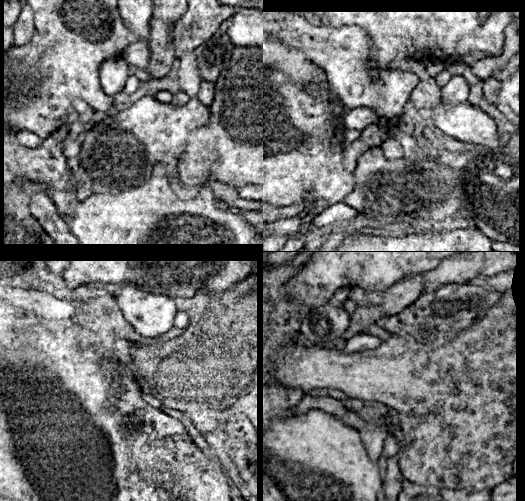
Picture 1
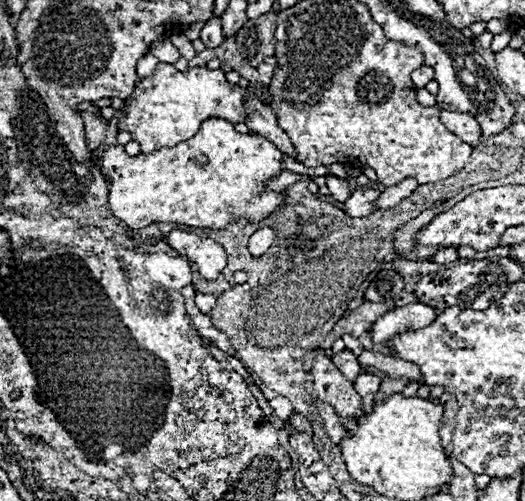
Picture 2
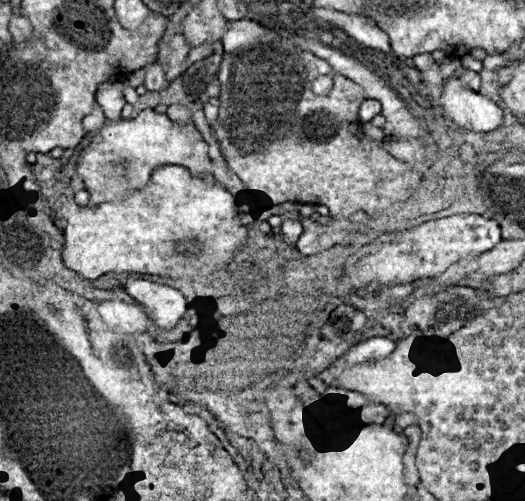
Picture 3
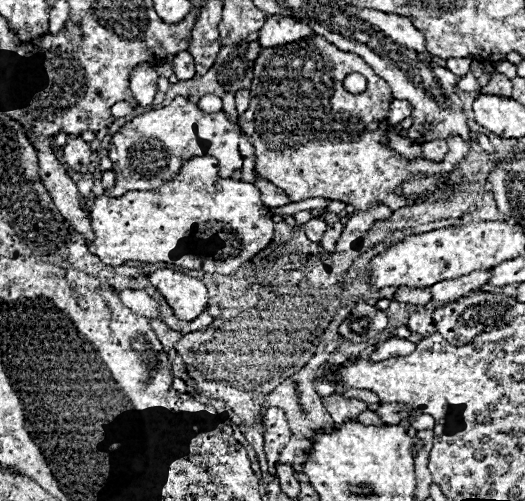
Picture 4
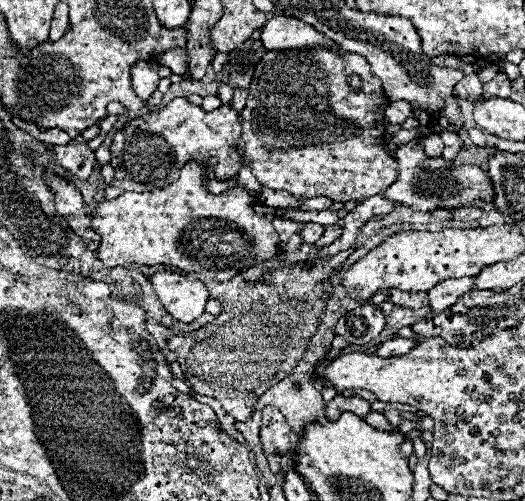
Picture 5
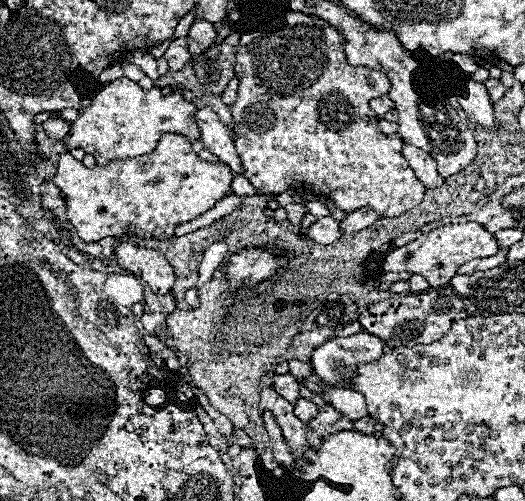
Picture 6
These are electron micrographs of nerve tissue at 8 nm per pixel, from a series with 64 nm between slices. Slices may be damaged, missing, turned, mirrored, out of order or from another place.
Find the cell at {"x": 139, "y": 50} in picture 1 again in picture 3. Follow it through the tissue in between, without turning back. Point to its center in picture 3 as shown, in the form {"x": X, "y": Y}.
{"x": 155, "y": 80}

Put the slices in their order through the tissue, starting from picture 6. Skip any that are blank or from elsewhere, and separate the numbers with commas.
6, 2, 3, 4, 5, 1

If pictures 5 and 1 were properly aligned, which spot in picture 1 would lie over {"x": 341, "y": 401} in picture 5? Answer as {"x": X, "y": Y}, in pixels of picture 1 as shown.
{"x": 309, "y": 400}

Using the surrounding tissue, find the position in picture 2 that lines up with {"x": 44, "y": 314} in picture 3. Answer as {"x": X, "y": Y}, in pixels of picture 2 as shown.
{"x": 86, "y": 262}

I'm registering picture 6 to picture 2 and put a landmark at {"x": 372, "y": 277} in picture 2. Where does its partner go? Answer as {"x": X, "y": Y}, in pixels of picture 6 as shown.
{"x": 320, "y": 304}

